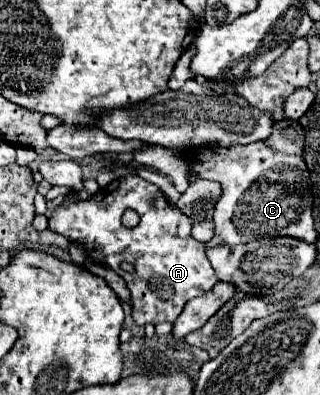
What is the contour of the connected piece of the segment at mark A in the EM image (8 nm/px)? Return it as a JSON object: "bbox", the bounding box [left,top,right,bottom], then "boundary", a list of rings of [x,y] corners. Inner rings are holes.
{"bbox":[49,175,219,327],"boundary":[[[137,175],[115,179],[87,201],[57,207],[49,219],[49,229],[65,235],[69,241],[83,243],[89,257],[111,267],[127,281],[133,319],[141,327],[147,323],[173,323],[189,299],[207,293],[219,281],[201,243],[191,235],[189,217],[173,209],[157,185],[147,183]],[[125,209],[133,209],[141,215],[137,227],[125,227],[121,223]],[[121,263],[133,265],[131,271],[123,269]]]}

